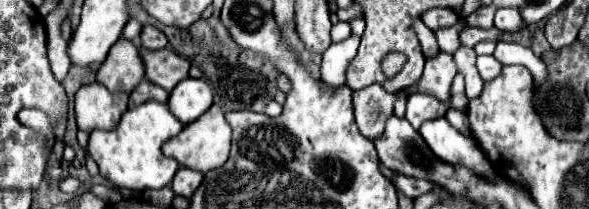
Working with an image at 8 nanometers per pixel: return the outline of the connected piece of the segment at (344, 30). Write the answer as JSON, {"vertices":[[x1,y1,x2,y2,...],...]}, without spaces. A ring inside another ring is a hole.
{"vertices":[[337,22,337,24,333,26,333,30,331,30,333,42,341,42,341,40,345,40,345,38,349,38,349,36,351,36,351,26,349,26,347,22]]}

